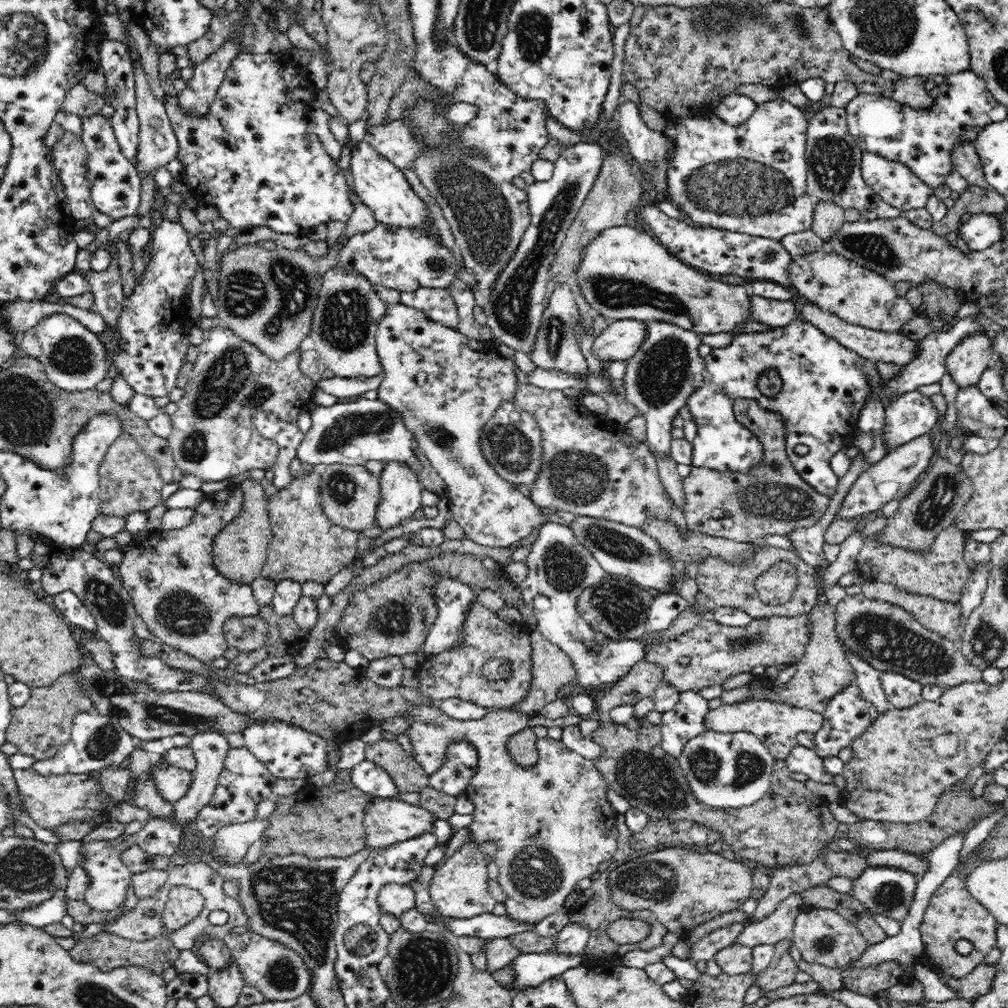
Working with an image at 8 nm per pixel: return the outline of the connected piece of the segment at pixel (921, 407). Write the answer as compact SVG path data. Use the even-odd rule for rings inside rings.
M918 391L898 397L885 407L885 411L886 424L882 431L892 448L900 448L919 436L935 432L941 421L930 398L922 396Z

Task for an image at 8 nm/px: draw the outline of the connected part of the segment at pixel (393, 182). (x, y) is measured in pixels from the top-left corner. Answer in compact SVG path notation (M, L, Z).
M361 141L352 146L349 166L354 179L354 190L366 207L372 209L378 223L402 228L427 227L432 223L428 206L419 198L404 174L390 160L382 157L368 142Z

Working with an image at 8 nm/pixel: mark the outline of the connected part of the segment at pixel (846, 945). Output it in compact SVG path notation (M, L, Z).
M827 908L801 910L795 918L790 939L806 962L838 969L842 969L856 960L868 947L868 941L862 937L857 926L839 915L836 910Z

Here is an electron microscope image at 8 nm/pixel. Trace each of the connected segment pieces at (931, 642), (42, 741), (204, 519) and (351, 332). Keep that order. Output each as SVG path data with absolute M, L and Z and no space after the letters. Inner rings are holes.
M862 594L854 596L847 595L844 600L834 604L836 618L836 635L844 649L850 653L862 657L873 668L881 673L891 671L910 678L920 684L936 684L947 689L964 683L982 683L982 670L973 666L961 655L958 644L944 638L936 632L926 629L920 625L912 614L899 605L891 604L888 601L871 600Z
M65 673L53 684L30 688L30 698L20 708L11 710L11 724L7 728L6 743L18 748L17 752L43 761L53 756L70 740L73 718L79 712L94 711L91 698L79 687L78 673Z
M240 487L234 488L229 491L227 488L215 492L206 500L202 501L198 506L196 506L195 515L191 522L181 529L167 530L162 529L153 531L151 534L148 534L146 538L141 541L135 541L131 549L128 548L123 554L123 559L117 564L118 570L121 574L121 581L123 588L129 593L129 596L132 598L135 610L137 611L138 618L144 623L148 629L151 631L151 635L154 639L159 640L163 644L168 645L169 647L175 648L176 651L184 652L193 657L193 659L200 660L202 664L212 665L212 660L214 658L221 658L226 652L226 649L229 648L228 642L226 641L223 627L224 624L230 618L250 618L256 617L259 615L259 602L256 601L255 594L252 591L250 585L236 584L232 579L228 579L225 576L222 576L218 569L213 563L213 540L216 535L234 518L237 517L237 514L241 511L243 505L243 490Z
M332 266L323 276L311 324L314 348L327 368L342 378L372 378L383 372L377 355L375 332L384 316L387 303L380 299L375 285L364 275L347 274L339 266Z

